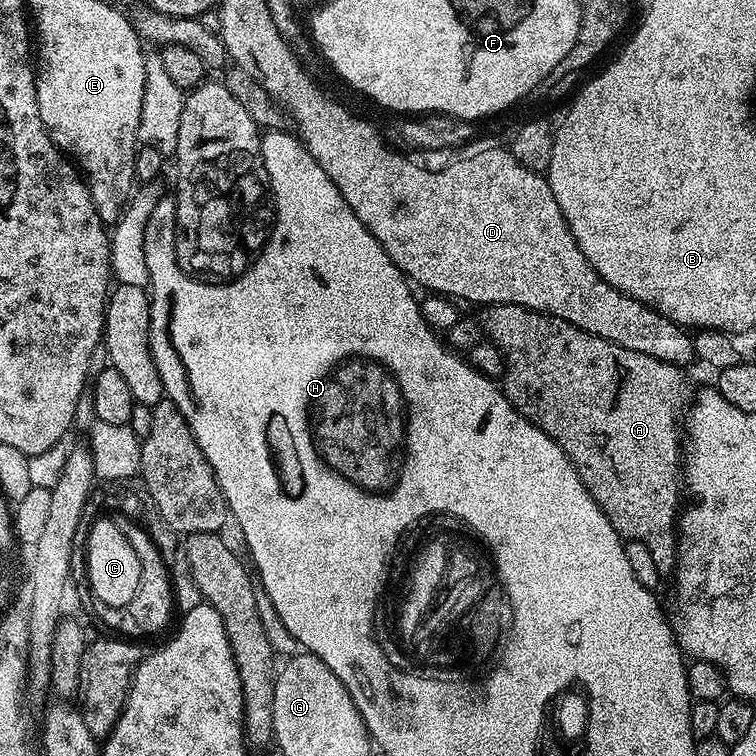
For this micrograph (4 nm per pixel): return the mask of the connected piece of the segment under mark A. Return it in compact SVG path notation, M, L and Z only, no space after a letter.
M489 304L483 309L484 316L482 315L482 323L484 325L484 335L489 341L498 348L501 354L504 356L504 374L502 377L502 387L504 389L504 396L512 403L514 407L519 410L524 417L527 418L534 426L538 426L538 430L542 430L550 438L554 438L554 442L558 442L558 446L566 454L566 458L574 466L574 470L578 474L578 478L582 478L582 482L586 486L586 490L594 498L594 502L598 502L598 506L602 510L602 514L606 514L606 518L610 522L610 526L614 526L614 530L621 536L625 541L631 542L633 540L636 544L641 544L642 547L648 551L648 556L652 559L652 564L660 572L671 573L675 569L676 562L678 559L678 513L682 508L682 500L680 504L680 488L682 492L682 421L686 416L686 409L690 404L690 392L688 396L688 380L684 377L685 369L679 364L671 364L670 362L662 362L658 358L650 358L650 354L638 354L634 350L626 350L622 346L612 344L608 340L598 338L594 334L589 332L583 332L578 326L574 326L570 322L566 322L562 318L554 318L548 316L545 312L532 312L528 308L522 306L514 306L513 304Z

